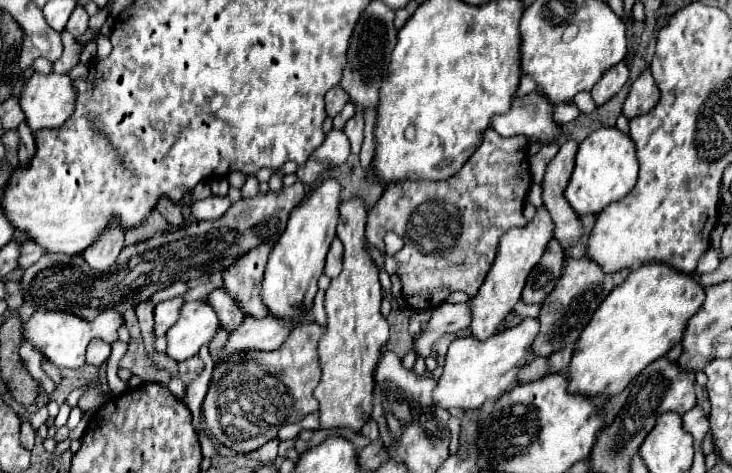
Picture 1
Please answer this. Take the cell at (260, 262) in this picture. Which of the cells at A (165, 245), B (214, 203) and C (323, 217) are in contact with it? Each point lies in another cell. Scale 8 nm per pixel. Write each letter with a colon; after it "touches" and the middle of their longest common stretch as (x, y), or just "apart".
A: touches (247, 253)
B: apart
C: touches (262, 280)

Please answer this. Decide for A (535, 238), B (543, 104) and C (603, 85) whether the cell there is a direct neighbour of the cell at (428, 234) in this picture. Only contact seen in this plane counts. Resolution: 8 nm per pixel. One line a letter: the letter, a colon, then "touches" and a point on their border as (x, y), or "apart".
A: touches (495, 255)
B: touches (508, 136)
C: apart

